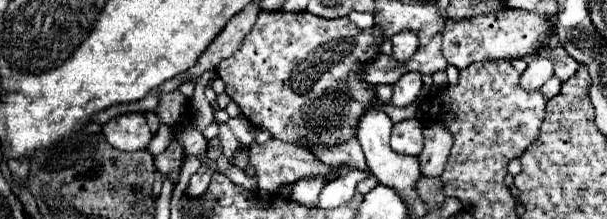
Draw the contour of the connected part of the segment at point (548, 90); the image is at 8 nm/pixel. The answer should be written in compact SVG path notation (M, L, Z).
M554 75L554 77L550 77L544 85L542 85L542 89L540 89L540 93L546 97L546 99L552 99L558 91L560 91L560 85L562 85L562 81Z

